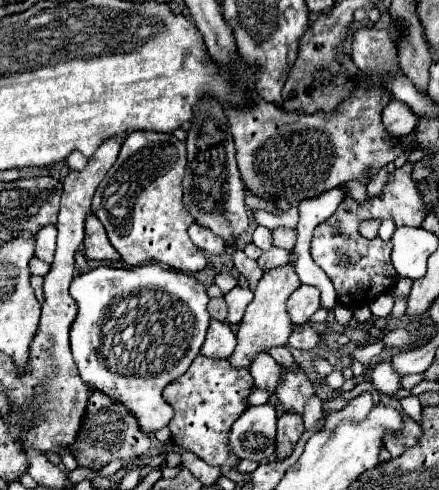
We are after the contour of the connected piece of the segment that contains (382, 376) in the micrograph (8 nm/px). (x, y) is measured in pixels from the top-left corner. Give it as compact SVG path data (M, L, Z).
M386 358L382 360L380 364L376 364L372 370L370 370L370 376L368 380L374 384L376 392L380 394L386 394L390 398L398 398L398 390L402 388L400 382L402 382L402 374L398 374L394 368L392 368L392 358Z

